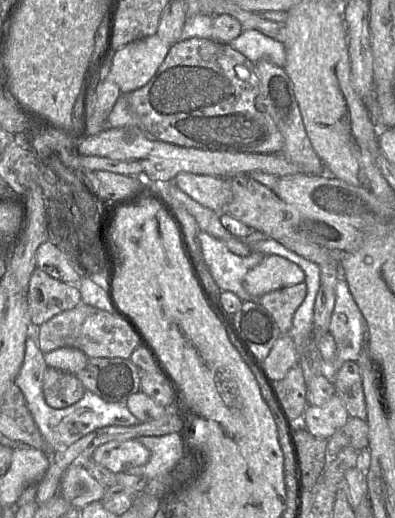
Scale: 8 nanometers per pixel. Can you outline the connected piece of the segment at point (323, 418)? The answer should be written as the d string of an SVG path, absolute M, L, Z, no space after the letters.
M333 395L321 406L308 404L300 425L313 436L328 440L347 423L349 418L342 400L337 395Z

